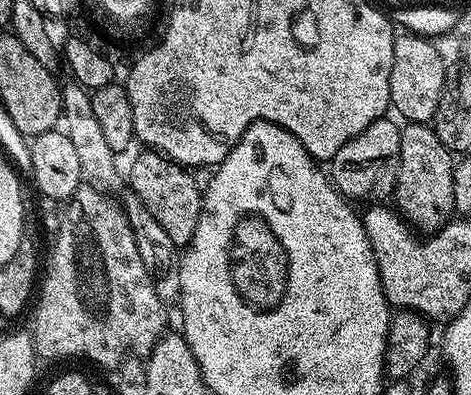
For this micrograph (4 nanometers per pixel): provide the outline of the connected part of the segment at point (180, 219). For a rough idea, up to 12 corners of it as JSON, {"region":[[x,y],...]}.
{"region":[[148,148],[127,186],[178,248],[195,236],[202,187]]}

